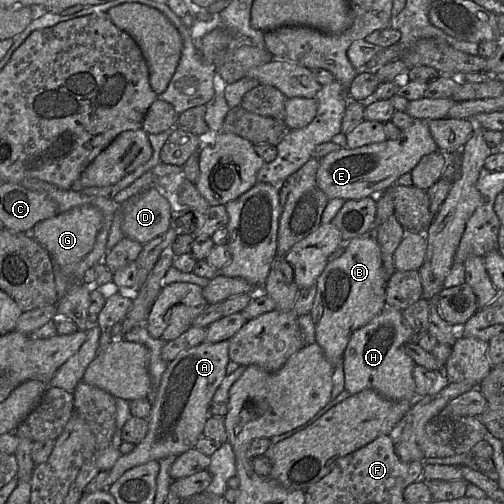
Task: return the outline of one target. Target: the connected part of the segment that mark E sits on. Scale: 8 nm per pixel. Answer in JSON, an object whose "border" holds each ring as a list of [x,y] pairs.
{"border":[[[414,119],[408,129],[401,131],[400,140],[387,139],[358,148],[341,148],[326,155],[317,170],[319,188],[328,199],[341,198],[345,201],[375,197],[389,190],[402,175],[410,173],[423,156],[438,150],[428,121]]]}

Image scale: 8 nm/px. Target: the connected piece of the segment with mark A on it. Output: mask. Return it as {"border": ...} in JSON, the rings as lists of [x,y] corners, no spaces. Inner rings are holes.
{"border":[[[229,340],[202,342],[182,351],[167,364],[148,417],[148,432],[134,449],[119,457],[108,472],[107,485],[113,484],[127,470],[152,460],[178,456],[195,445],[203,436],[206,421],[211,416],[213,396],[227,375]]]}

